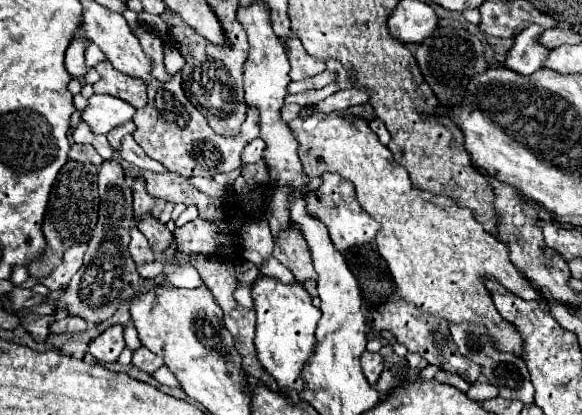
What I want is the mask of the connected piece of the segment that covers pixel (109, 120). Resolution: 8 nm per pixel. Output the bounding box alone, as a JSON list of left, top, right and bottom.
[82,94,136,134]

